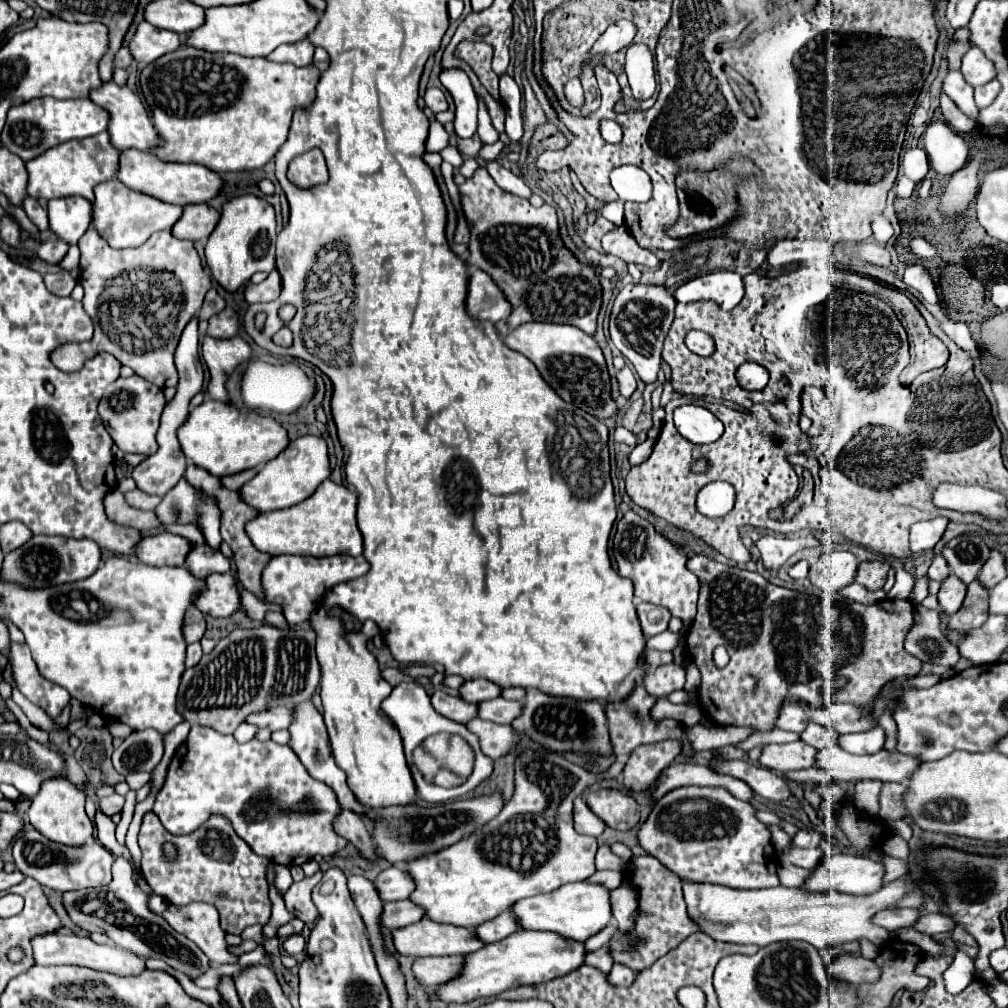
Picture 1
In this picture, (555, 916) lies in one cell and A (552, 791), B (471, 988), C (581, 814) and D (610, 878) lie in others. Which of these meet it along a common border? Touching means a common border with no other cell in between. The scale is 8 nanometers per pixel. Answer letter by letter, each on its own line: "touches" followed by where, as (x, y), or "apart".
A: touches (547, 892)
B: touches (554, 932)
C: apart
D: touches (599, 883)

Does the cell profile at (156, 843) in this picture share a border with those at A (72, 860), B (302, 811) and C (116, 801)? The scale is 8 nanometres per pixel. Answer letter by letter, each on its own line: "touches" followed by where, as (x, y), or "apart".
A: apart
B: touches (204, 824)
C: apart

